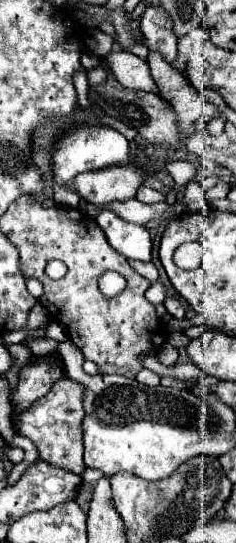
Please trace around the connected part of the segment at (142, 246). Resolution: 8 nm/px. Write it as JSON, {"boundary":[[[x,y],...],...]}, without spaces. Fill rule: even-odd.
{"boundary":[[[102,211],[96,215],[96,223],[106,233],[108,243],[114,251],[124,255],[126,259],[138,259],[138,261],[149,262],[152,241],[146,227],[124,221],[114,211]]]}

